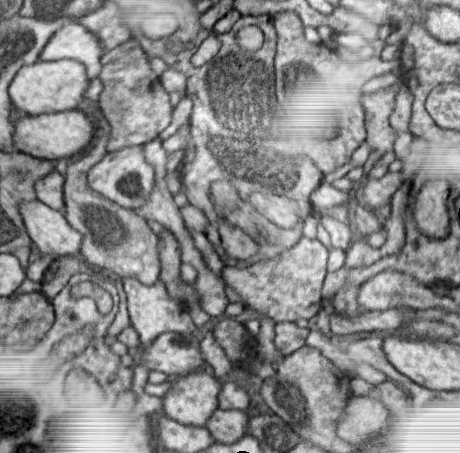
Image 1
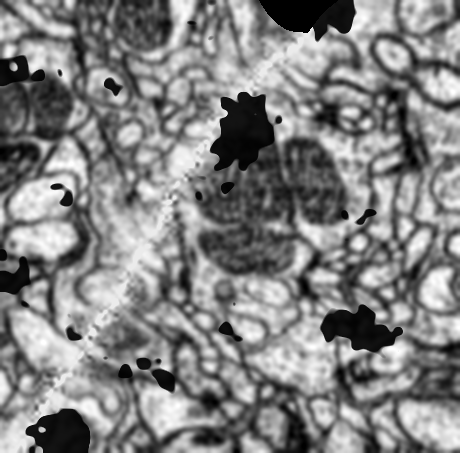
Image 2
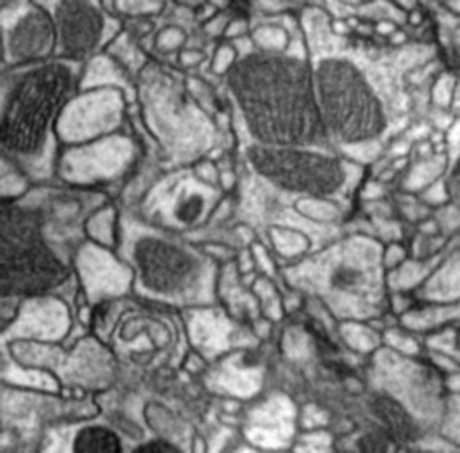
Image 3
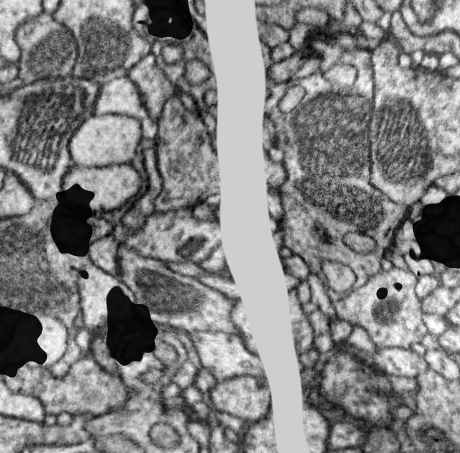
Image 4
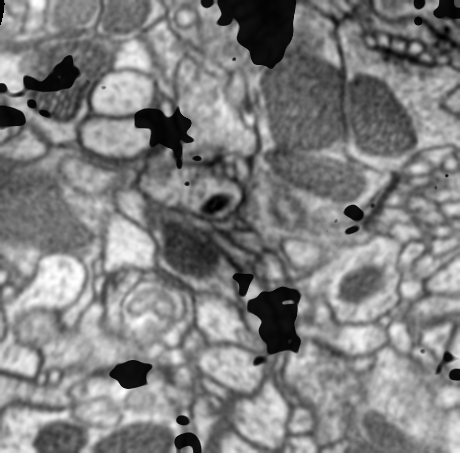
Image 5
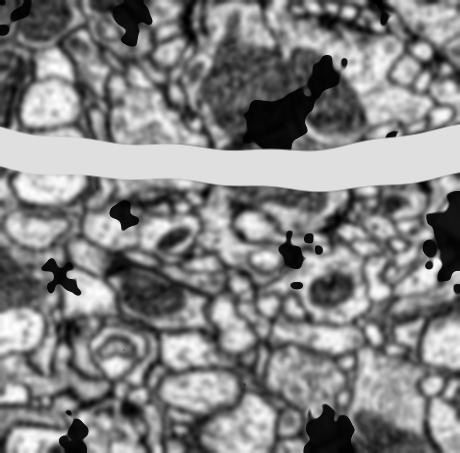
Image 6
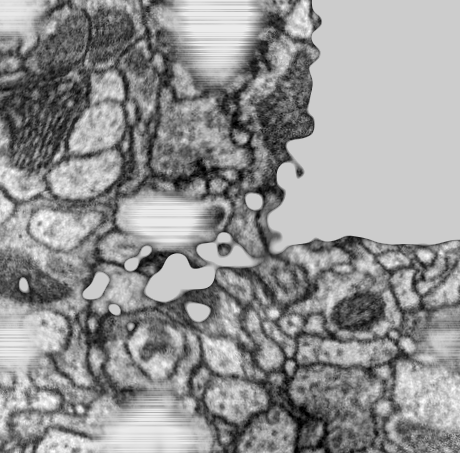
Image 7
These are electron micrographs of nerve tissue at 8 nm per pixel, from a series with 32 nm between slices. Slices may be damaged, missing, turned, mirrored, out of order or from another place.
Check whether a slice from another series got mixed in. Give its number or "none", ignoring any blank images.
none

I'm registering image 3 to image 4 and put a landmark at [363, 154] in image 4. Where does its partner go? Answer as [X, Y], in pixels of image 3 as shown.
[311, 119]

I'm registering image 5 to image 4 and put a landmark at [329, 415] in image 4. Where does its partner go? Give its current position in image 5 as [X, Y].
[292, 400]

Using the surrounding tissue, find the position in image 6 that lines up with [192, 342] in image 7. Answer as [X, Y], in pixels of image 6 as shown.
[150, 343]

